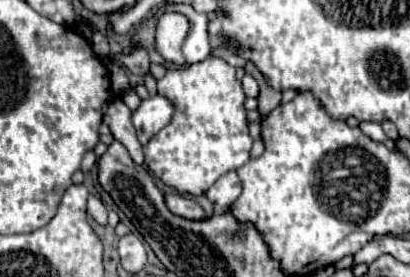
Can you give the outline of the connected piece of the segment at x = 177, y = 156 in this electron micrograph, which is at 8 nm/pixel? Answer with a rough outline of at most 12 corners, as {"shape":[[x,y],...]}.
{"shape":[[218,57],[168,71],[176,113],[142,149],[202,195],[250,157],[244,91]]}

